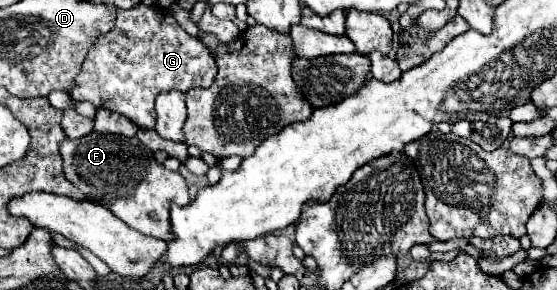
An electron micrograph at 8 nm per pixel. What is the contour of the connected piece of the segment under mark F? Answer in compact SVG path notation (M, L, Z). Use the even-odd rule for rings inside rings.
M92 130L88 136L82 136L82 138L66 138L60 144L60 154L64 160L64 176L80 192L84 192L84 196L88 200L108 206L110 212L116 214L120 220L124 220L128 226L132 226L138 232L144 232L148 236L166 240L166 232L170 232L170 222L168 222L170 220L170 202L174 200L180 206L186 206L190 202L184 178L178 172L166 170L162 164L158 164L154 160L154 154L136 136L122 138L118 134L100 134L100 132Z

